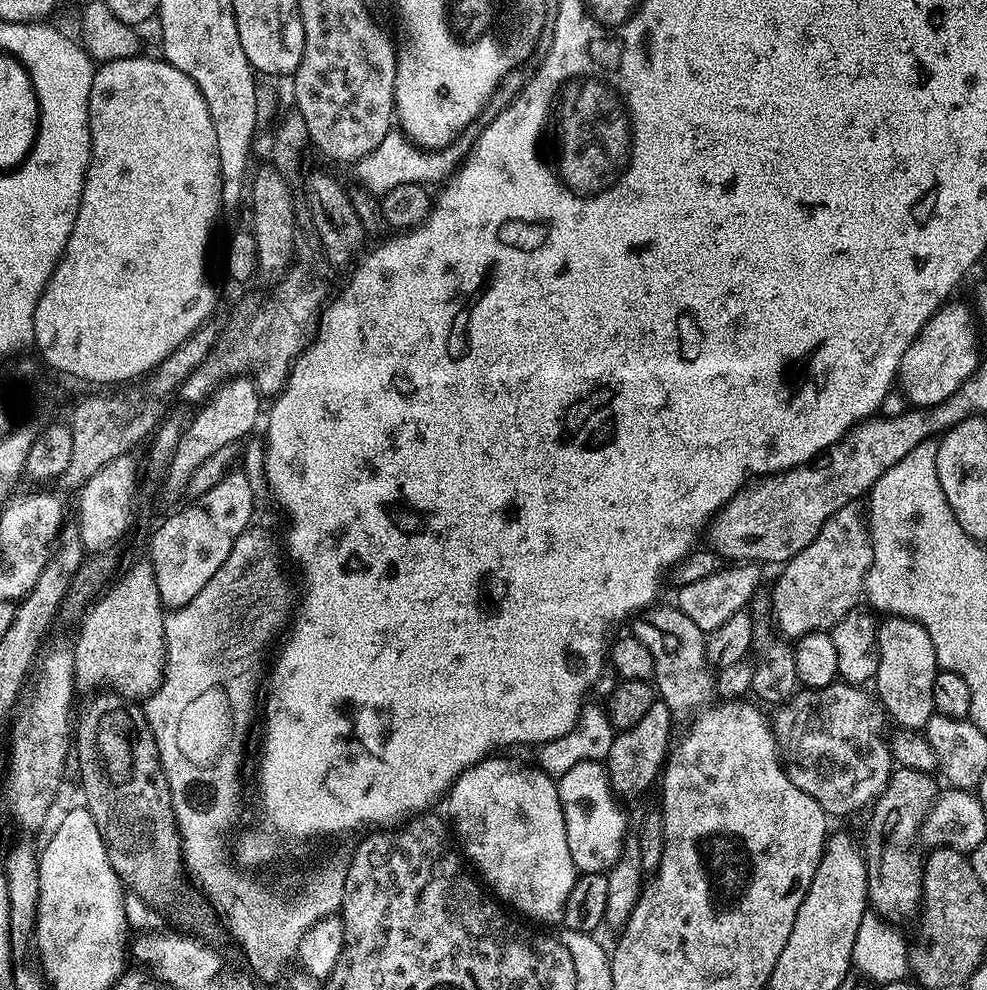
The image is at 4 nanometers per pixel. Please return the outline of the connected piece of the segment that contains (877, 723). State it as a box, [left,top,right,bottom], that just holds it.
[770,682,894,818]

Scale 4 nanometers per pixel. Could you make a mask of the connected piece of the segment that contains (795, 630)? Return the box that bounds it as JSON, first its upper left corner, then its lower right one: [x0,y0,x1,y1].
[772,501,873,640]

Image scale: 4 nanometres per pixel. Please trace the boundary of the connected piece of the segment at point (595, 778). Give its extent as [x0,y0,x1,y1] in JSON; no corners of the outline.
[558,760,626,873]

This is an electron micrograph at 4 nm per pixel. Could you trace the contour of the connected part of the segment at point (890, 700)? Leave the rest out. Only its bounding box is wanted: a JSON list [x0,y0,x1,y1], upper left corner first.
[875,618,937,730]

